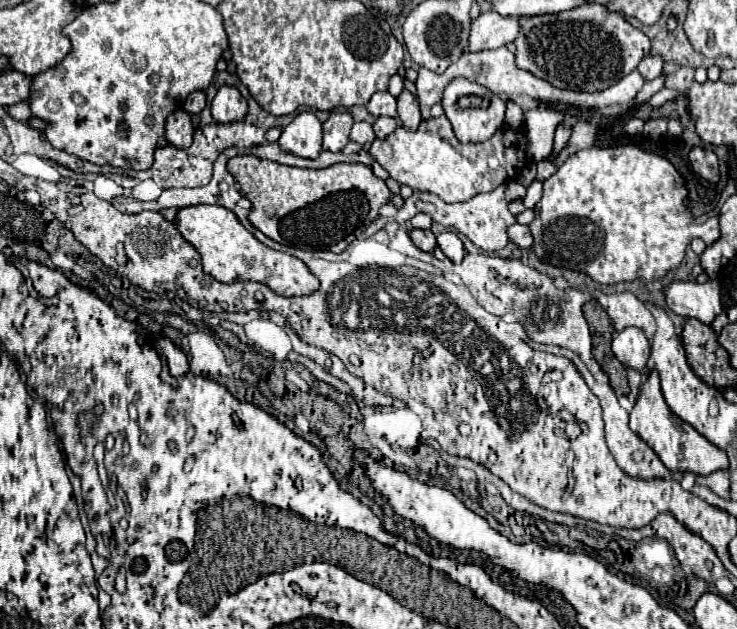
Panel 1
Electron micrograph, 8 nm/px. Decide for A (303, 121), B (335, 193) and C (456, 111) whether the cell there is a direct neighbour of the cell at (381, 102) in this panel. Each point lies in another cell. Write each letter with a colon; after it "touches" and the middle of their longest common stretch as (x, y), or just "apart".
A: apart
B: apart
C: apart

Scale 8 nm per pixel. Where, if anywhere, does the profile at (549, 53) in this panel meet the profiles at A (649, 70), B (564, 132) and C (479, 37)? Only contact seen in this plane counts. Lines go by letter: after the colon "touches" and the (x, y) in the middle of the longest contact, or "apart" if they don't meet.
A: touches (641, 59)
B: apart
C: touches (518, 30)

